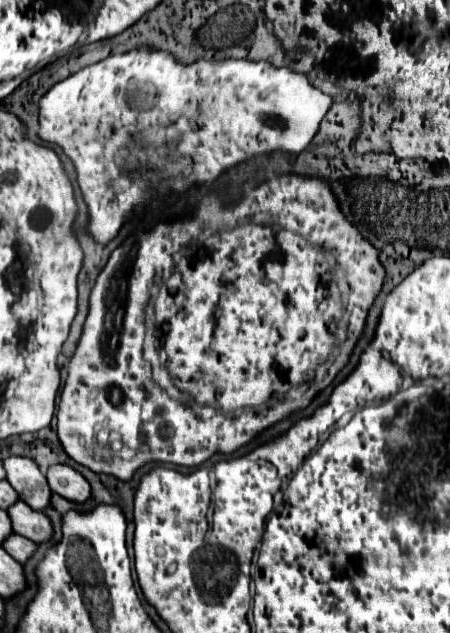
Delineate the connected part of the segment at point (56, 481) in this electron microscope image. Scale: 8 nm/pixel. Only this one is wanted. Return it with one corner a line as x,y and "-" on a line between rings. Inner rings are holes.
58,464
54,468
48,468
46,478
48,478
52,492
64,496
70,502
84,504
92,494
88,480
82,474
78,474
76,470
72,470
70,466

